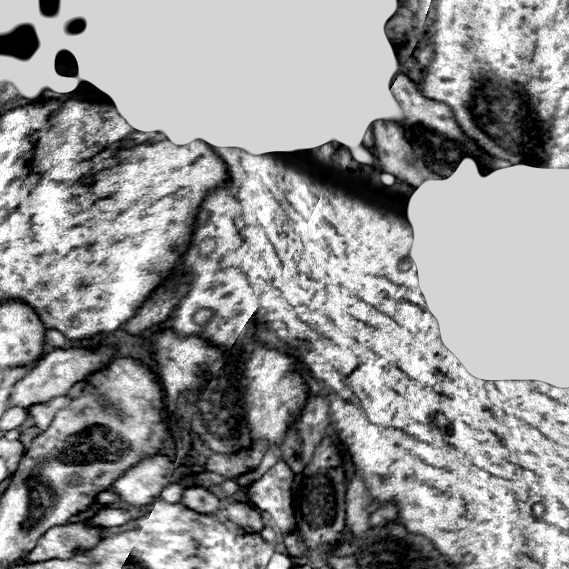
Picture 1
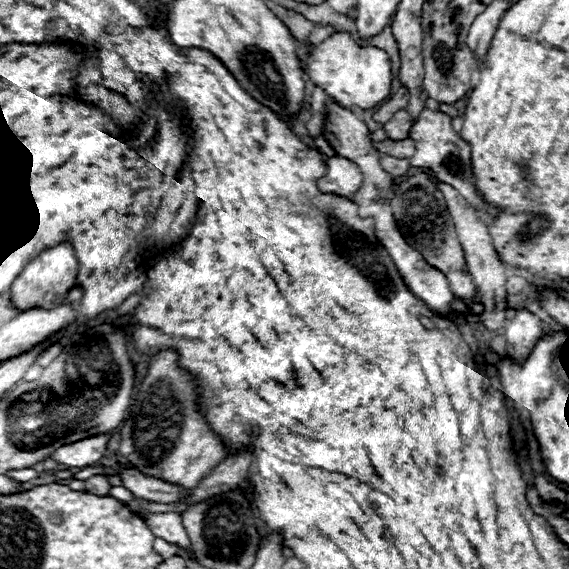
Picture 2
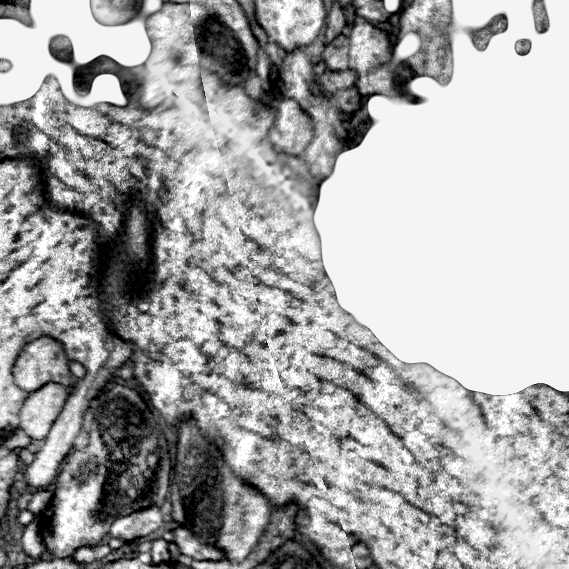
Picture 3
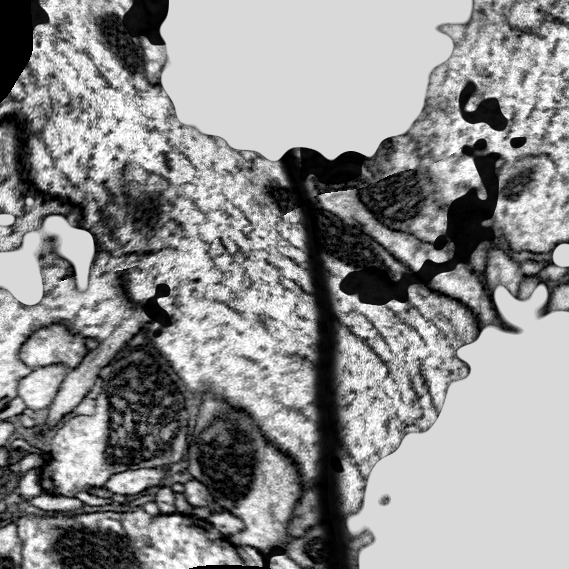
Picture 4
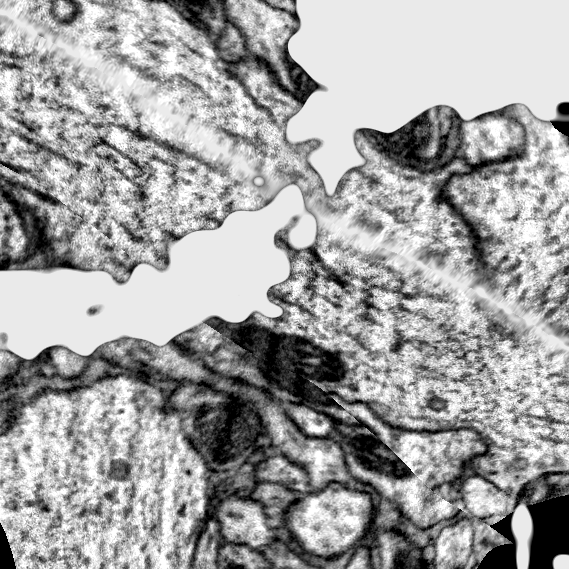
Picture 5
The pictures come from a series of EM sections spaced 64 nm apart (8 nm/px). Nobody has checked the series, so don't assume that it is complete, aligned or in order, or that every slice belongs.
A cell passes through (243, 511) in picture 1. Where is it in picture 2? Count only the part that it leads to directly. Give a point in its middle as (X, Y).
(169, 526)

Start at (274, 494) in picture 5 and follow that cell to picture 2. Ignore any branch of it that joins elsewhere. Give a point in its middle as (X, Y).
(399, 127)

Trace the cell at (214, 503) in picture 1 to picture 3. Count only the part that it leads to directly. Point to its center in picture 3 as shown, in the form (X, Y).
(160, 553)

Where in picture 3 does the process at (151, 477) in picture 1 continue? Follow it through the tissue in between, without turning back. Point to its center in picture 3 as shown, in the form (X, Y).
(136, 525)

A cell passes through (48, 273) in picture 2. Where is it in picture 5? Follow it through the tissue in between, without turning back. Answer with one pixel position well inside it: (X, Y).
(482, 139)

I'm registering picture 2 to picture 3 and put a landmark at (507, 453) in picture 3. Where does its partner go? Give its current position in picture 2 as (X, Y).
(472, 558)

